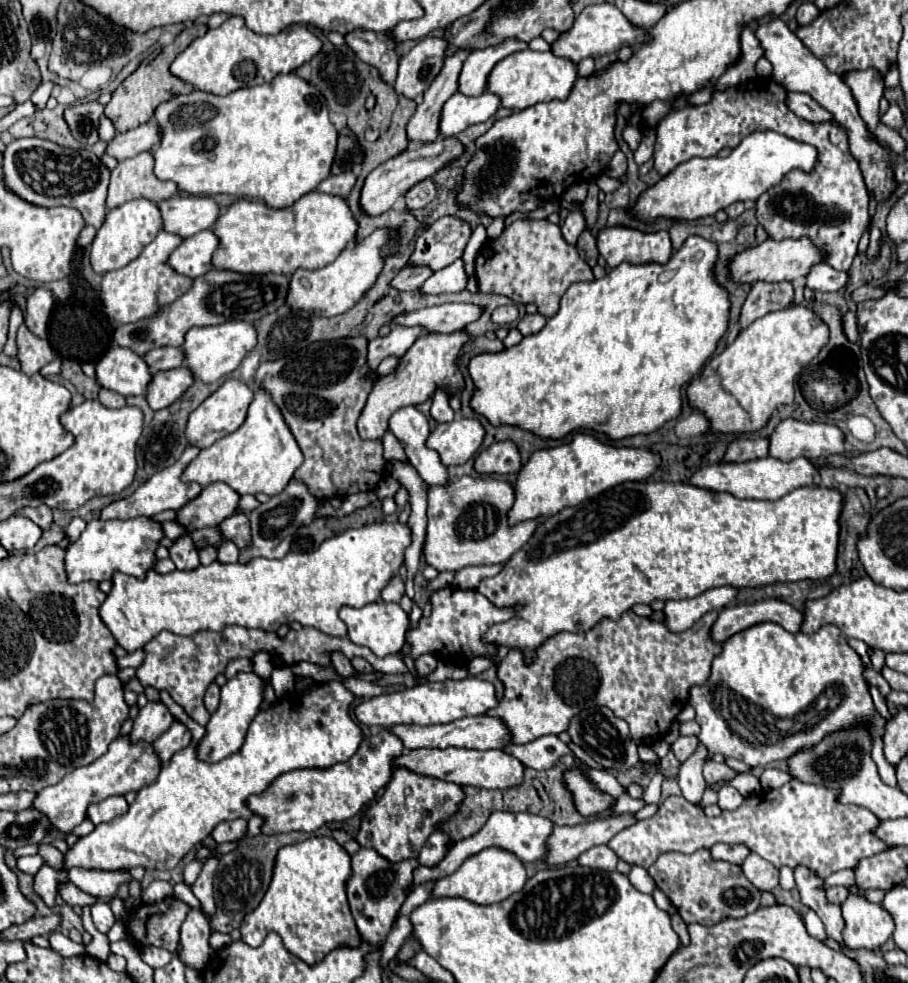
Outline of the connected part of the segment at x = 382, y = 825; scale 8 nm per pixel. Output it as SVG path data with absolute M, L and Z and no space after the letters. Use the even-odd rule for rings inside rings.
M396 769L390 783L386 785L384 797L372 803L362 815L362 827L356 841L360 847L374 849L390 863L418 857L418 851L434 831L434 825L438 825L442 817L450 817L450 813L458 809L458 801L462 801L460 785L416 775L408 769Z

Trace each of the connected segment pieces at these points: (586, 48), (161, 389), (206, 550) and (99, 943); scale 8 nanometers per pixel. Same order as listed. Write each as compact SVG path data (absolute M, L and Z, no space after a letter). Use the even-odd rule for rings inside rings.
M598 3L598 5L584 7L584 11L576 17L574 25L568 31L562 31L558 35L558 39L552 43L552 53L556 57L564 57L564 59L568 59L572 63L578 63L584 57L598 57L598 55L612 53L612 51L620 49L624 43L640 45L644 41L648 41L648 31L634 27L622 15L622 11L616 5L612 5L612 3Z
M184 365L152 373L152 381L146 387L146 401L150 409L158 411L174 403L192 385L192 381L194 377L190 377L190 371Z
M218 545L196 547L196 551L198 551L198 557L200 557L200 563L202 565L208 565L208 563L212 563L218 557Z
M90 906L83 907L82 909L84 929L92 935L92 941L86 945L86 953L88 953L90 957L96 957L96 959L104 961L104 959L110 955L110 941L108 941L108 937L106 937L104 933L100 933L100 931L94 927L90 914Z

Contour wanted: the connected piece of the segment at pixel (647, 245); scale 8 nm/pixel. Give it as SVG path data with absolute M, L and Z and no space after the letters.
M606 227L598 233L598 251L614 269L620 263L660 263L664 265L672 257L672 243L666 231L642 233L626 227Z

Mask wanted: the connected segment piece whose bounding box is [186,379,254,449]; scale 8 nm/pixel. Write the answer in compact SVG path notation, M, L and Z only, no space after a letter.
M228 379L194 413L190 413L190 419L188 419L188 425L186 425L186 437L190 437L190 443L198 445L200 449L210 447L214 441L236 431L246 421L248 407L250 407L252 401L254 401L254 391L246 383L236 381L236 379Z

